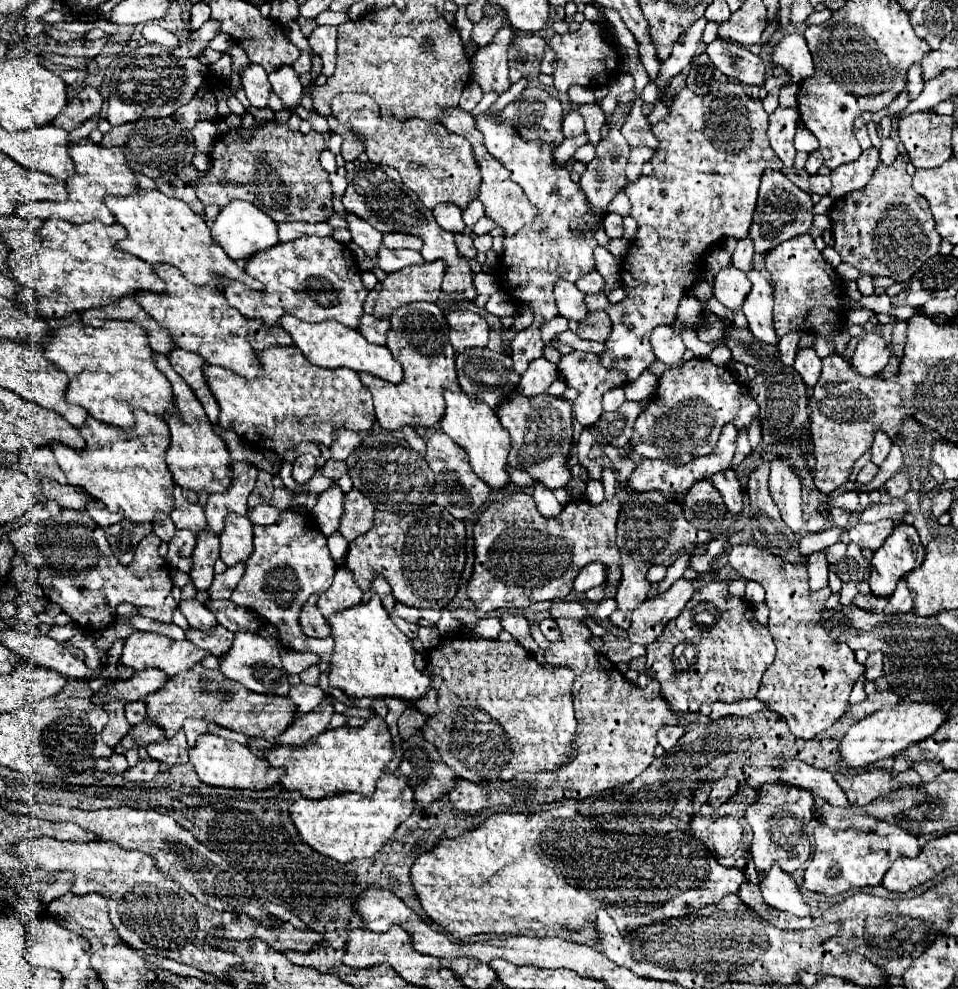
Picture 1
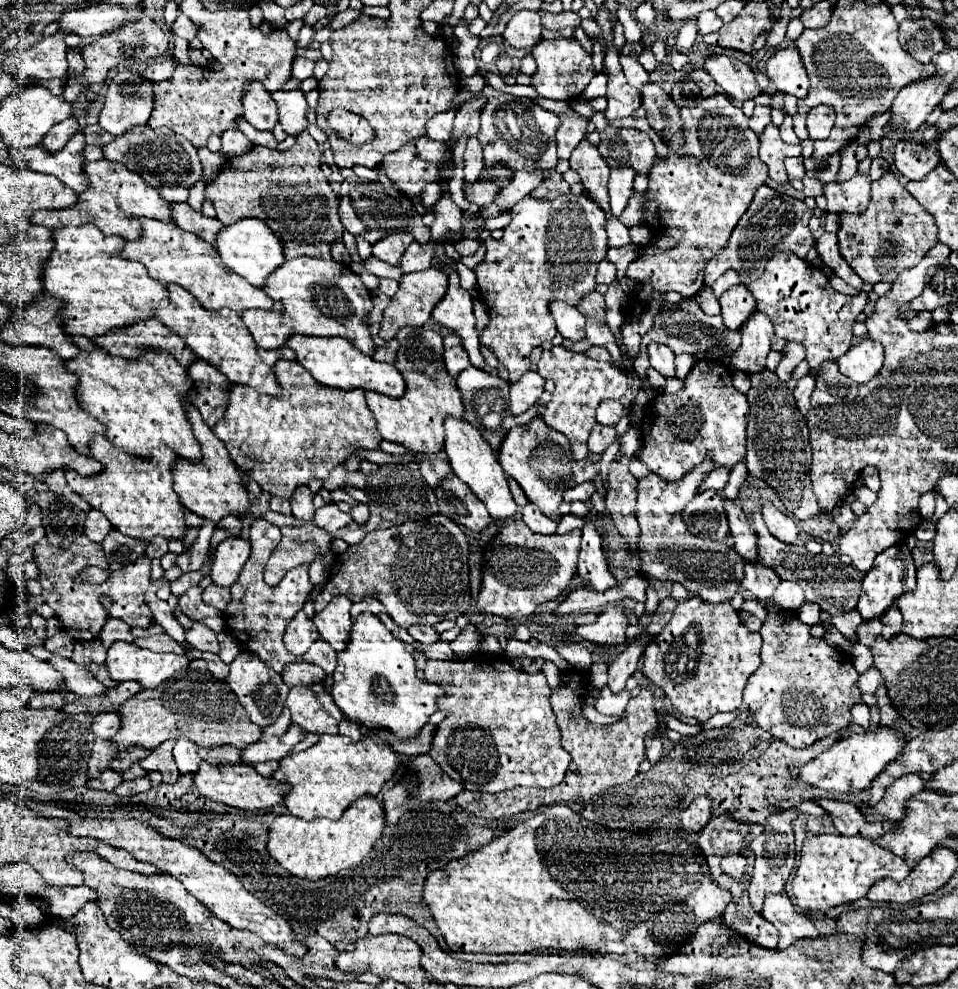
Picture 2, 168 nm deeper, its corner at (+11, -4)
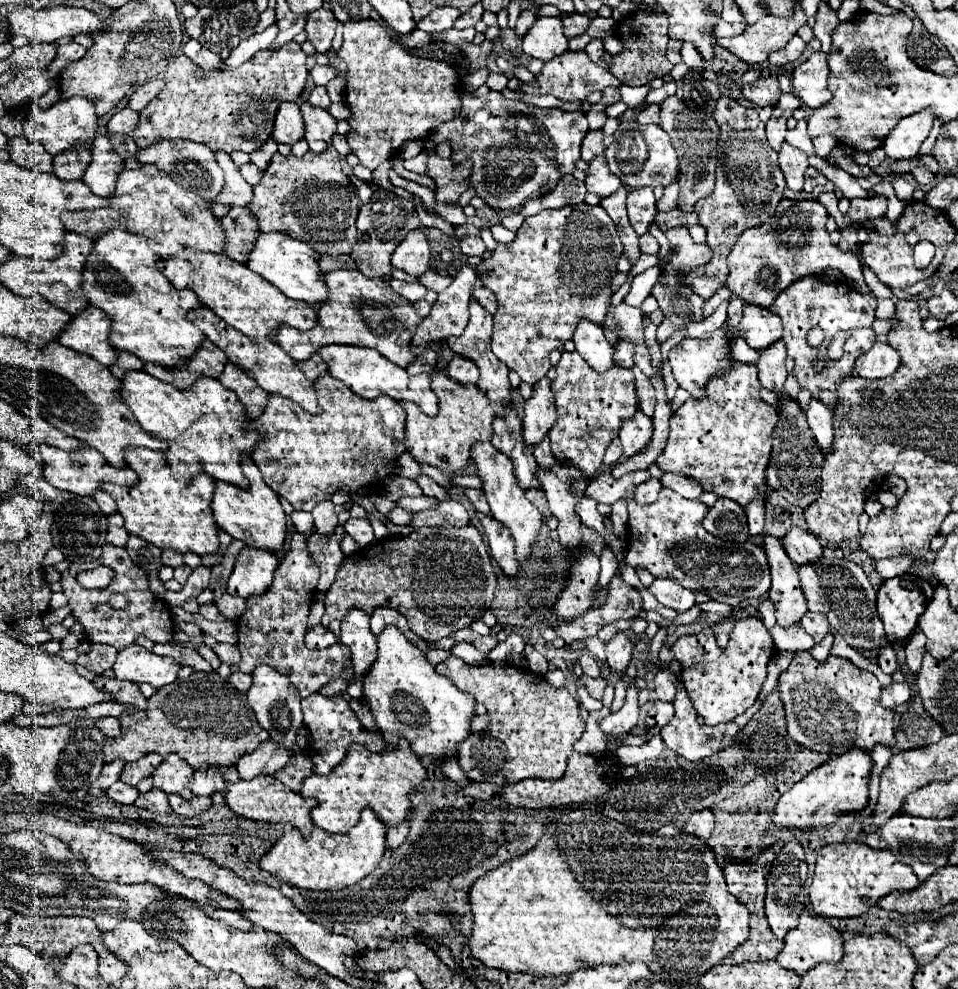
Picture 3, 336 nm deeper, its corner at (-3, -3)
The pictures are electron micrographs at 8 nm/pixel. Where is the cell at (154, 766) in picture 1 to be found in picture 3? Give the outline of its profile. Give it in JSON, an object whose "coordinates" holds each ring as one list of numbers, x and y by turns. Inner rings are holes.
{"coordinates":[[152,788,150,792,140,794,134,804,136,804,138,808,148,808,148,810,152,810,152,812,170,812,168,798,166,798,166,794,164,794,160,788]]}

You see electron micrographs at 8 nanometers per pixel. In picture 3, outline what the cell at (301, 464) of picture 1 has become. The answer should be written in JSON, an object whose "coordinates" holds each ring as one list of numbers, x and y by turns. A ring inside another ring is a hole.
{"coordinates":[[322,500,314,506,312,510,314,516,314,526,318,528,318,532,322,534,330,534,336,524,338,524,338,516,336,516,336,506,330,500]]}

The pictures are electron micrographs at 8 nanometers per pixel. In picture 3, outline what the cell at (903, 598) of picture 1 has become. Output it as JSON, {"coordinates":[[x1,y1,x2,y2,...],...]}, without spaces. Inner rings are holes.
{"coordinates":[[916,628,914,634,908,638,908,642,904,644,904,648,906,648,906,664,910,666,912,672,916,672,918,666,920,666,920,662,922,662,924,644,926,644,926,638,922,636,920,628]]}

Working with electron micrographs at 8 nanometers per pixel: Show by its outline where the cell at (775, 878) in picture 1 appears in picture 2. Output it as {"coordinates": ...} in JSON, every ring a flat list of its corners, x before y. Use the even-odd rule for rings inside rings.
{"coordinates":[[768,895,764,901,762,917,770,921,778,929,778,945,776,949,786,949,798,939,816,939,820,933,816,931,814,923,798,913,790,903,788,895]]}

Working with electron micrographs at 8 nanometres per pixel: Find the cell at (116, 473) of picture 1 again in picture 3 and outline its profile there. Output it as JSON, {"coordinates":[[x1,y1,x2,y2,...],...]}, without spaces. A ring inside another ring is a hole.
{"coordinates":[[126,448,124,456,128,466,136,470,138,482,134,486,116,486,102,484,118,506,126,528,130,534,152,542,162,550,178,550,178,552,196,552,196,554,214,554,218,550,218,536,214,516,210,512,210,496,214,492,214,478,206,472,198,470,186,484,180,484,166,470,150,470,146,468,146,460,138,460,138,448]]}

